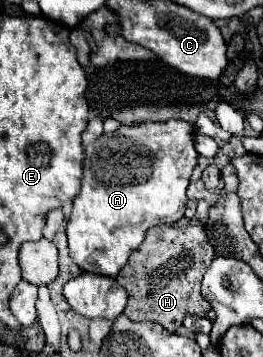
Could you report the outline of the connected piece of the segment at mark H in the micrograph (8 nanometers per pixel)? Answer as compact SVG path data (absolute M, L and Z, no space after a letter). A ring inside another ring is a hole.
M181 218L175 224L153 226L147 230L143 244L127 260L127 266L119 270L117 282L129 292L123 314L135 322L151 320L169 332L177 332L187 314L205 316L211 306L201 296L201 278L213 258L215 248L209 242L203 222L197 218Z

